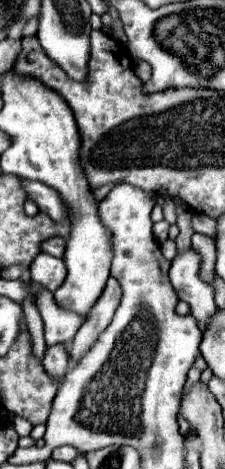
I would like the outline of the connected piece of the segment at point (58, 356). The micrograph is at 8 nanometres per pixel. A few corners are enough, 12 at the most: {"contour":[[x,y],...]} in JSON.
{"contour":[[64,344],[48,346],[42,358],[46,372],[64,376],[70,356]]}

